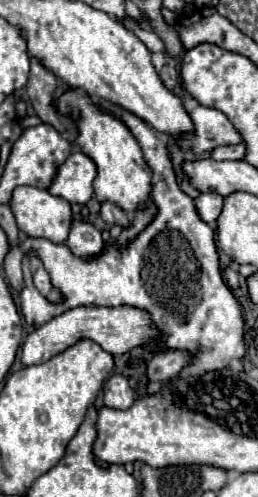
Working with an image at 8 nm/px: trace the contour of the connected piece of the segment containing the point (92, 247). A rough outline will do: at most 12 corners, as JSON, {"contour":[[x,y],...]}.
{"contour":[[74,222],[66,244],[74,256],[92,260],[106,248],[100,230]]}

